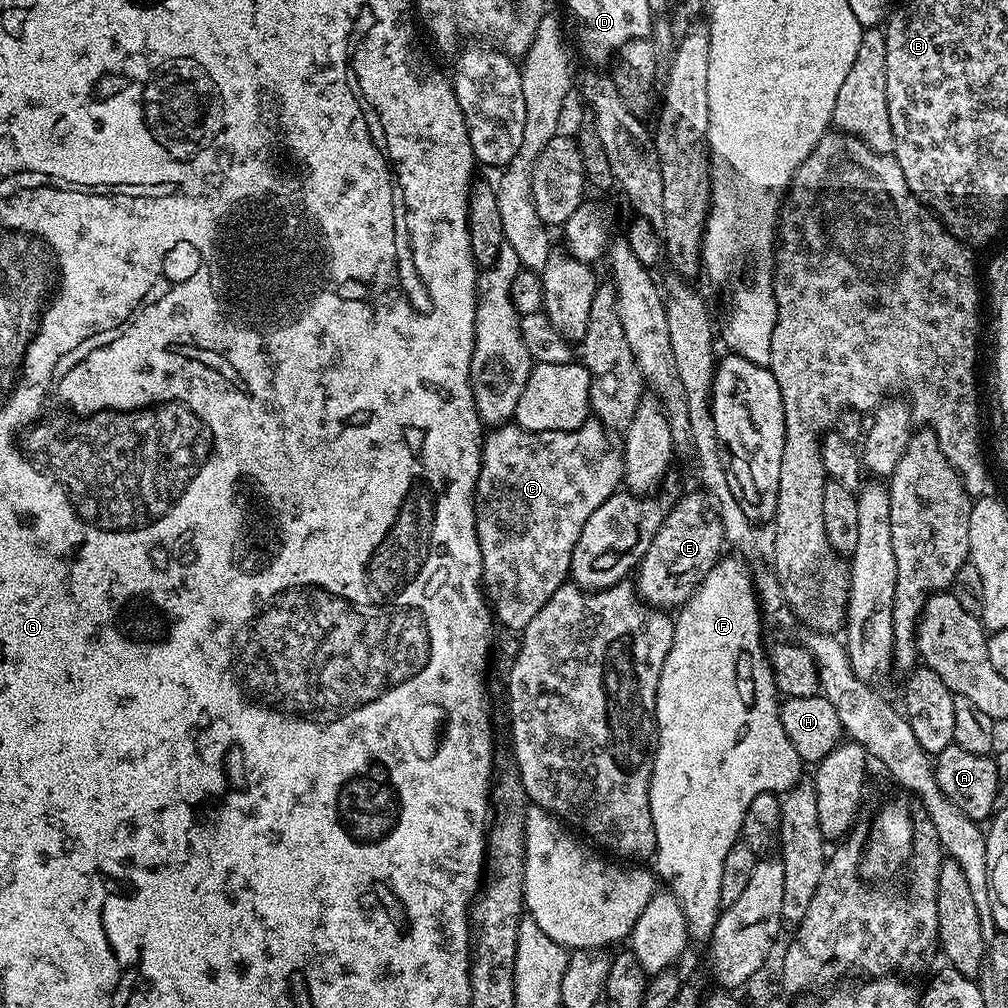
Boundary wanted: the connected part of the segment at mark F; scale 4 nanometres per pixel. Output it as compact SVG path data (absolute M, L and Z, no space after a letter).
M721 559L717 562L705 580L693 591L693 594L674 616L674 638L670 654L666 654L666 662L662 666L662 674L658 682L656 695L656 757L652 767L650 782L650 814L654 818L654 834L656 835L656 851L654 872L657 877L672 876L670 891L676 900L684 907L684 917L688 923L688 935L693 941L707 941L712 935L722 911L720 895L722 894L722 862L726 862L726 854L741 839L744 830L746 810L750 810L750 802L759 792L775 792L785 794L802 780L800 768L802 761L798 750L786 738L786 730L780 721L781 701L778 699L776 683L772 681L772 666L766 655L766 648L760 645L761 607L754 591L753 577L744 569L740 560Z

